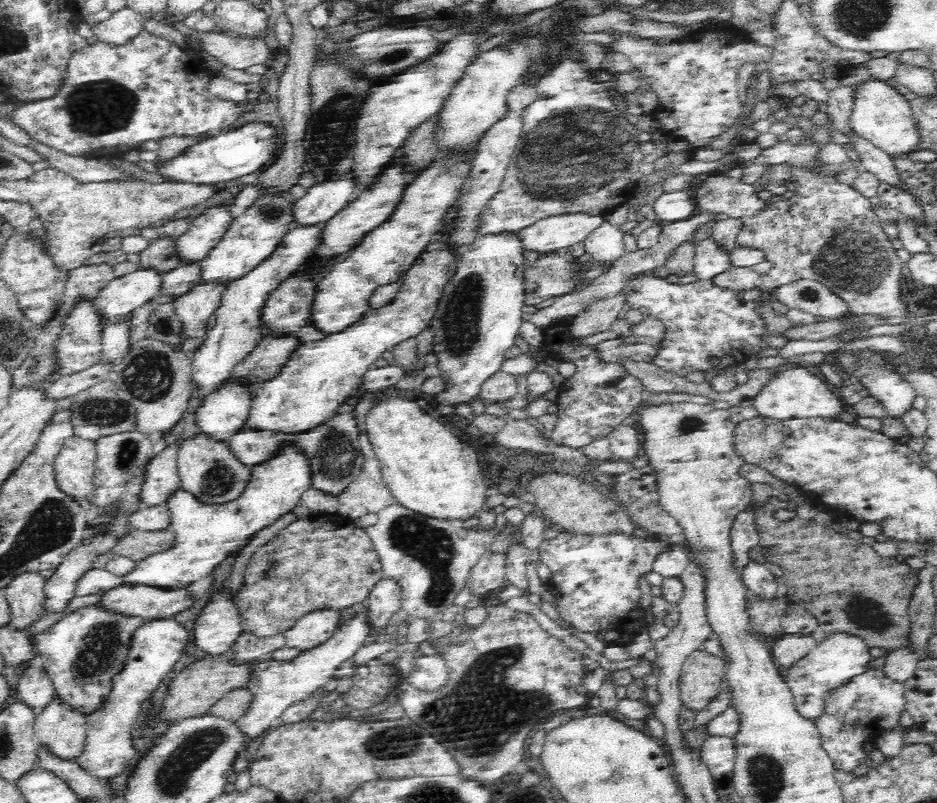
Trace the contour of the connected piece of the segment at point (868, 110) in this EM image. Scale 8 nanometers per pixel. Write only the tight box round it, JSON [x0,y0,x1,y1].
[850,78,920,158]

